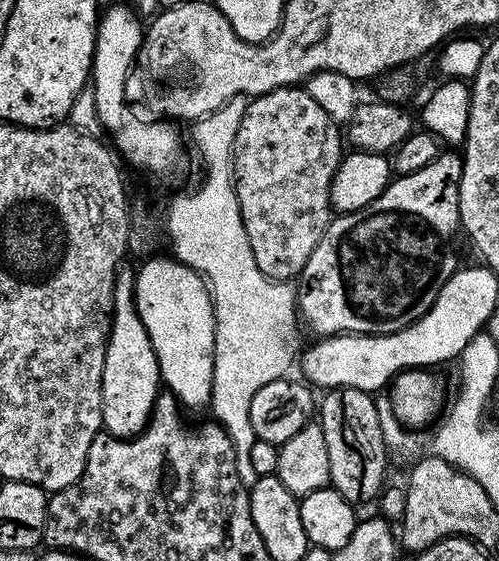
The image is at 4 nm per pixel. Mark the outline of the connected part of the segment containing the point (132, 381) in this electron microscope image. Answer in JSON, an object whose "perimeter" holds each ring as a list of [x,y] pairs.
{"perimeter":[[[122,268],[114,278],[114,312],[110,320],[110,338],[106,341],[102,377],[102,425],[105,433],[116,438],[132,438],[146,429],[146,423],[150,421],[150,414],[154,410],[154,402],[163,385],[152,340],[148,340],[148,332],[134,302],[134,276],[133,269]]]}

